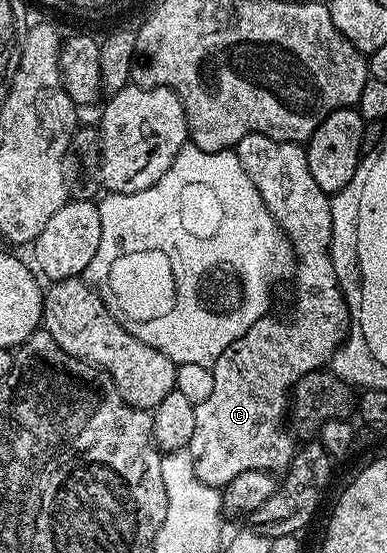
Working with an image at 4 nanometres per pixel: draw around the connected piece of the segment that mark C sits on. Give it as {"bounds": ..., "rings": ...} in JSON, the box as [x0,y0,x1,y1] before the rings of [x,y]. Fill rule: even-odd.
{"bounds":[188,132,352,490],"rings":[[[253,132],[240,138],[236,151],[240,158],[240,166],[244,166],[244,174],[252,178],[252,186],[260,190],[264,206],[274,215],[274,220],[290,239],[292,256],[296,261],[292,268],[294,309],[290,312],[290,320],[277,320],[274,314],[267,314],[261,320],[257,320],[243,336],[236,338],[236,342],[232,342],[232,346],[228,346],[228,350],[224,350],[224,354],[220,354],[220,358],[214,360],[212,395],[194,406],[196,430],[192,430],[188,451],[200,482],[219,490],[225,488],[228,482],[232,482],[236,474],[244,474],[244,470],[282,474],[289,469],[296,451],[296,440],[288,427],[291,389],[301,376],[325,369],[333,361],[335,350],[346,339],[352,327],[350,311],[338,288],[336,270],[330,261],[330,196],[324,190],[320,190],[320,186],[316,186],[312,170],[308,170],[305,147]]]}

